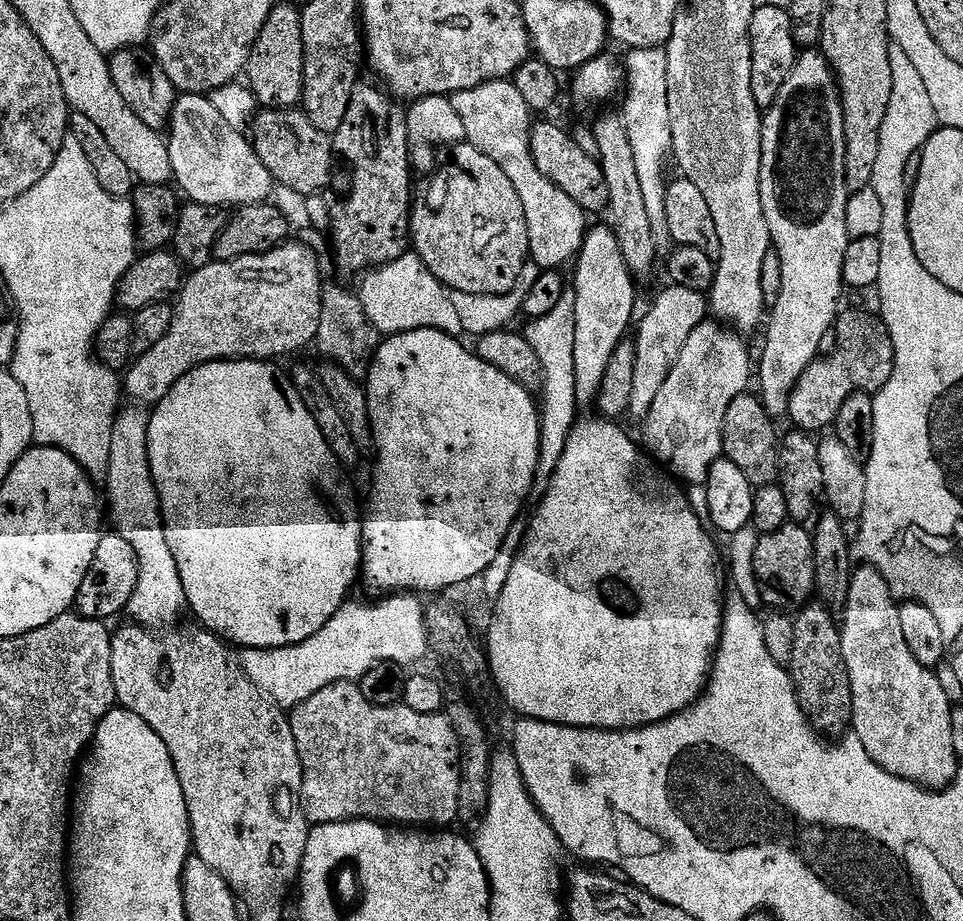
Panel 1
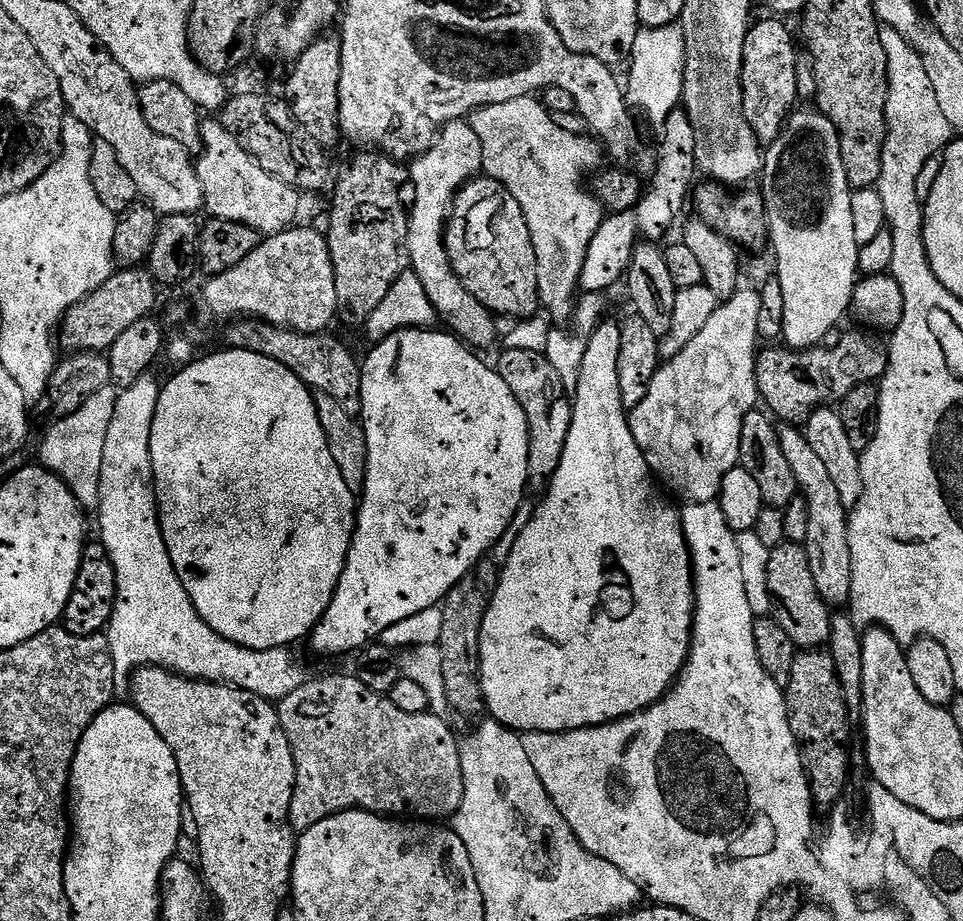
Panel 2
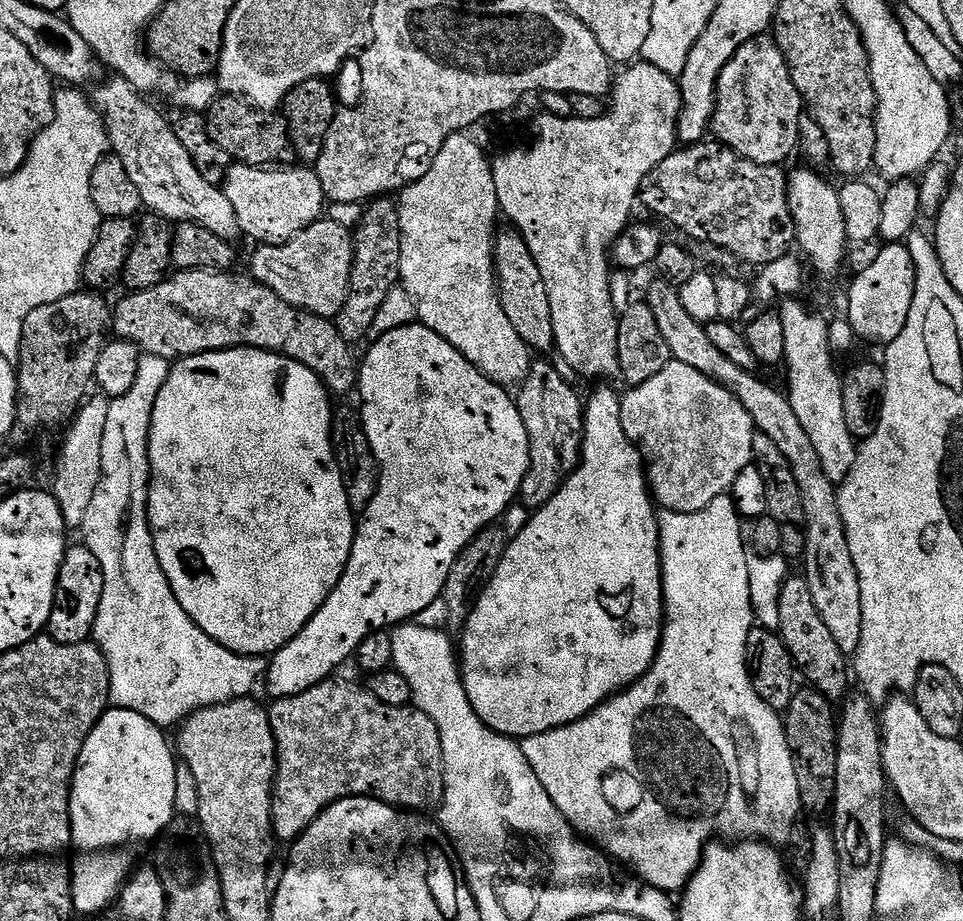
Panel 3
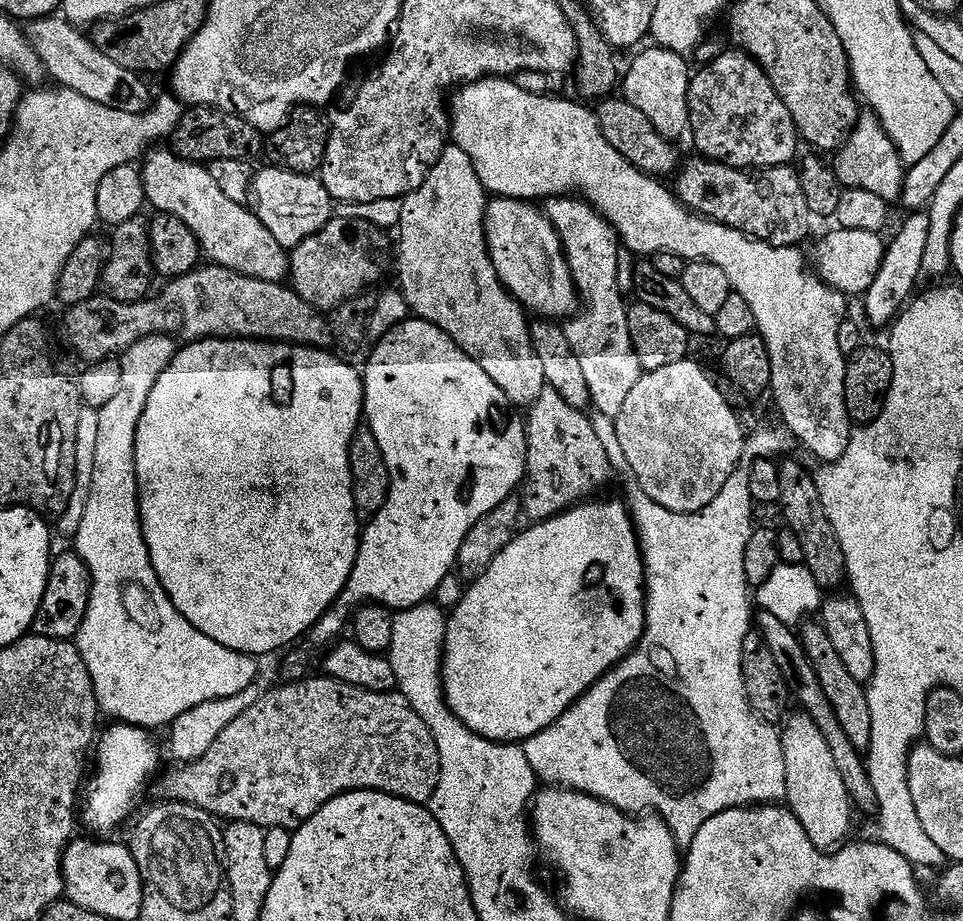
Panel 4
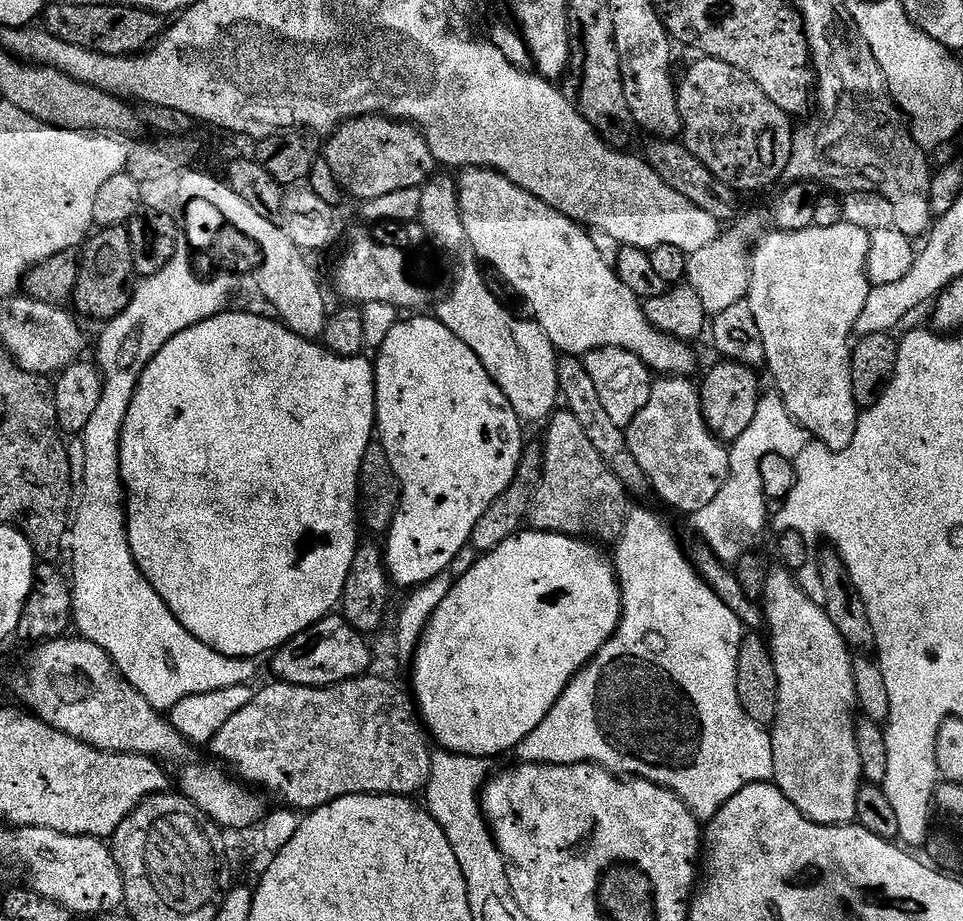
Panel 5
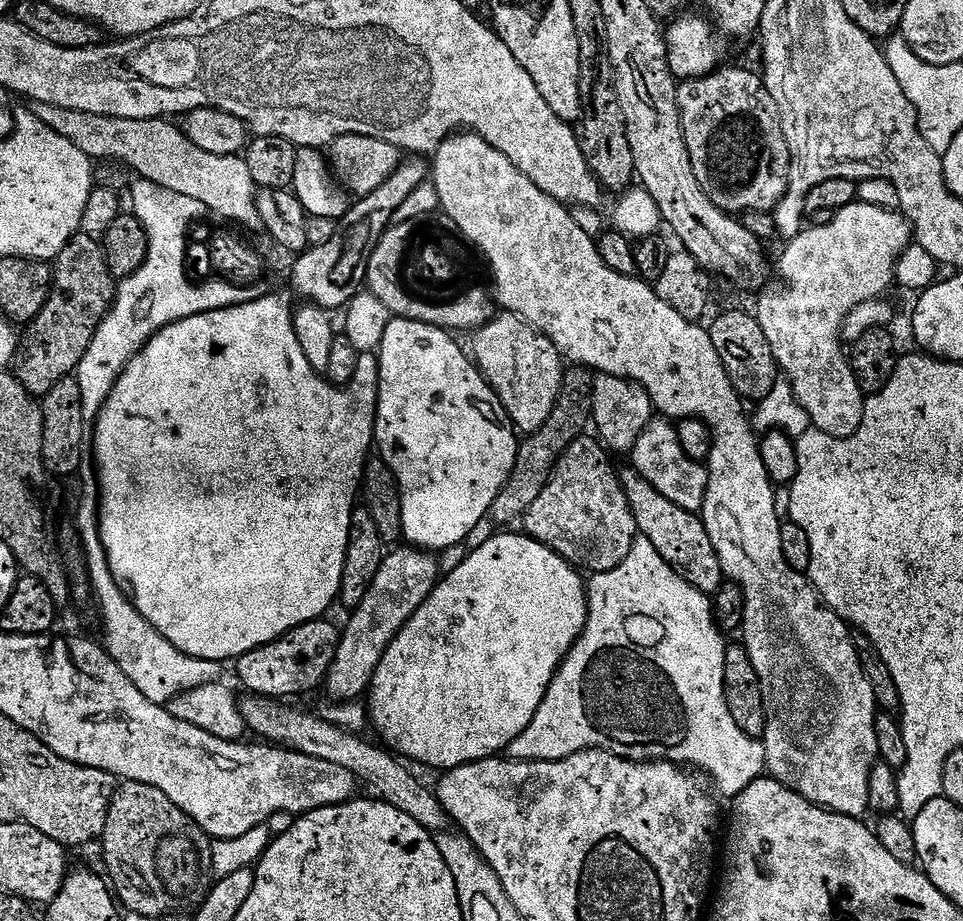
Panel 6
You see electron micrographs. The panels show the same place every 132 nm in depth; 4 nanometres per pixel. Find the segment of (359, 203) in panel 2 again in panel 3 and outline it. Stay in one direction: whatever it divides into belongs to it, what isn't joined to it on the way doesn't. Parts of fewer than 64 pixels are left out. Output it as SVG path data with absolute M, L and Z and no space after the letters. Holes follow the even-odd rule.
M377 198L365 207L364 217L354 229L352 241L354 262L350 290L342 310L334 323L338 334L349 344L359 345L359 340L367 341L372 336L374 318L386 302L386 294L400 284L400 259L402 258L402 234L400 233L400 209L392 198Z

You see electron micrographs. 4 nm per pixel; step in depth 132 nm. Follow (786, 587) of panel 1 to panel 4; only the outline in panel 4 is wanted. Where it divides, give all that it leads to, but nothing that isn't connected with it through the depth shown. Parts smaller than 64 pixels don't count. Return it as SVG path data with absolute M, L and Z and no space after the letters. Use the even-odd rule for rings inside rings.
M804 622L799 625L798 635L806 654L810 658L810 666L814 666L814 674L818 674L818 682L822 682L822 690L826 693L826 702L834 706L834 714L838 714L838 723L846 738L860 753L867 753L872 738L870 726L870 702L865 685L858 682L846 670L846 665L838 659L834 646L830 643L830 634L826 634L823 624L819 622Z

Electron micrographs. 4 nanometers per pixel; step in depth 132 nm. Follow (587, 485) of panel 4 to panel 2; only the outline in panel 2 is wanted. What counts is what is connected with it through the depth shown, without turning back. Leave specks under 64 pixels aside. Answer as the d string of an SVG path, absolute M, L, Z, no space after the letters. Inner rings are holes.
M508 348L494 360L496 373L510 386L514 398L522 406L528 419L528 479L547 482L562 462L562 450L566 450L566 438L570 434L572 400L558 378L558 370L550 366L543 351L532 348Z

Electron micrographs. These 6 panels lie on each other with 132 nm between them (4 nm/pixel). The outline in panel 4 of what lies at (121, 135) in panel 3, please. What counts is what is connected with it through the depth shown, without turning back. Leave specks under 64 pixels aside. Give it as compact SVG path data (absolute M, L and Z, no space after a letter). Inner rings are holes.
M171 150L156 151L147 153L142 171L144 189L148 195L147 203L151 207L153 204L157 213L182 218L182 222L186 222L186 226L194 230L201 253L207 259L209 256L212 259L209 261L215 267L234 270L238 274L246 274L250 278L275 284L289 279L289 253L274 239L274 234L270 234L270 230L262 226L262 222L251 207L230 202L230 198L222 194L218 182L210 178L205 165L182 160Z

